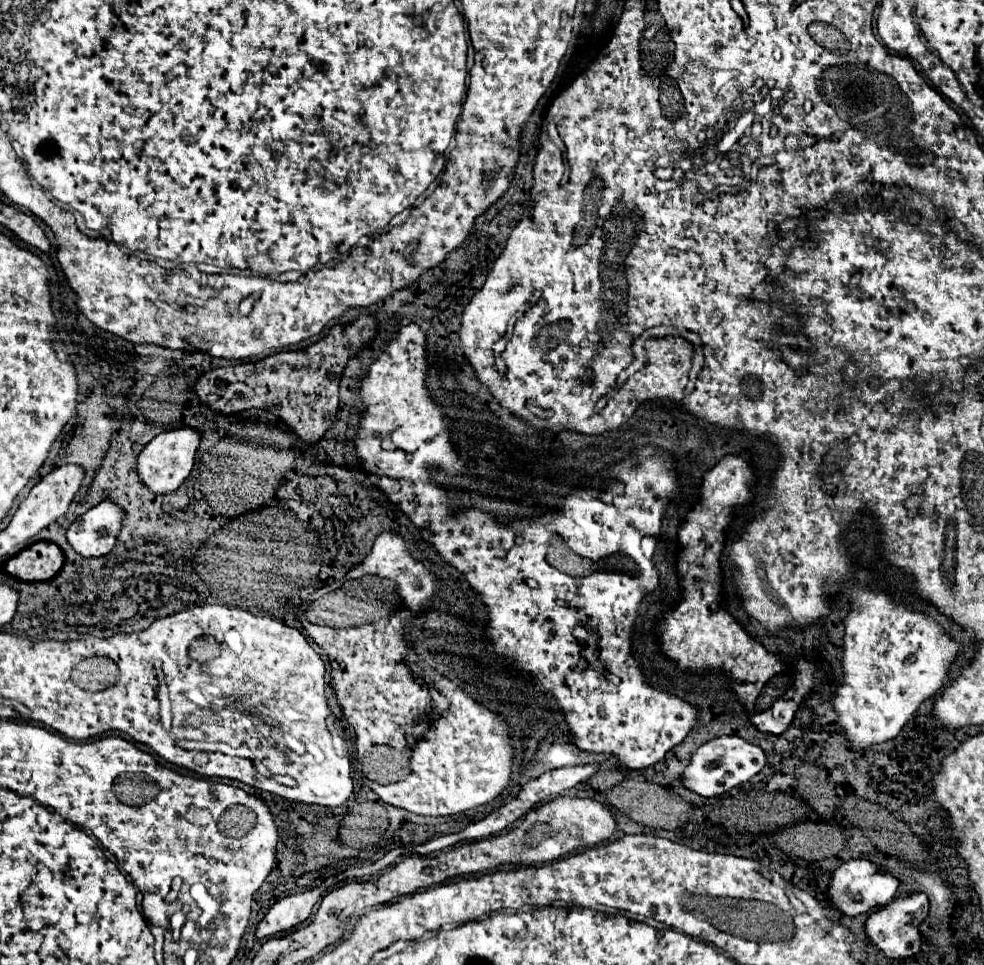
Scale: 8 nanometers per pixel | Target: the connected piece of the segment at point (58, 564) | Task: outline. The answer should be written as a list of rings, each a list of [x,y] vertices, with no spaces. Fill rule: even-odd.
[[[38,541],[14,555],[4,569],[22,581],[52,579],[64,565],[64,551],[56,543]]]

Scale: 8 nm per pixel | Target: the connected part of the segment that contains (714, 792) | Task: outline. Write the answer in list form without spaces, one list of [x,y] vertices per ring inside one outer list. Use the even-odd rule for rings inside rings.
[[[730,735],[730,737],[718,737],[708,741],[706,745],[702,745],[690,759],[690,765],[684,769],[682,773],[682,783],[684,787],[692,789],[694,793],[702,795],[702,797],[718,797],[726,791],[730,791],[732,787],[748,781],[750,777],[754,777],[756,773],[760,773],[766,765],[766,753],[762,747]]]

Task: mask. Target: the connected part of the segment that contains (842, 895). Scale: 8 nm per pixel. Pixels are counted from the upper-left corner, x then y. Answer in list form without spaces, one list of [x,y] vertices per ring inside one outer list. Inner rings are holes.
[[[852,859],[852,861],[844,861],[834,871],[830,881],[830,899],[844,915],[858,915],[858,913],[870,911],[872,907],[886,905],[890,899],[894,899],[898,885],[900,881],[894,875],[884,875],[884,871],[874,861]]]

